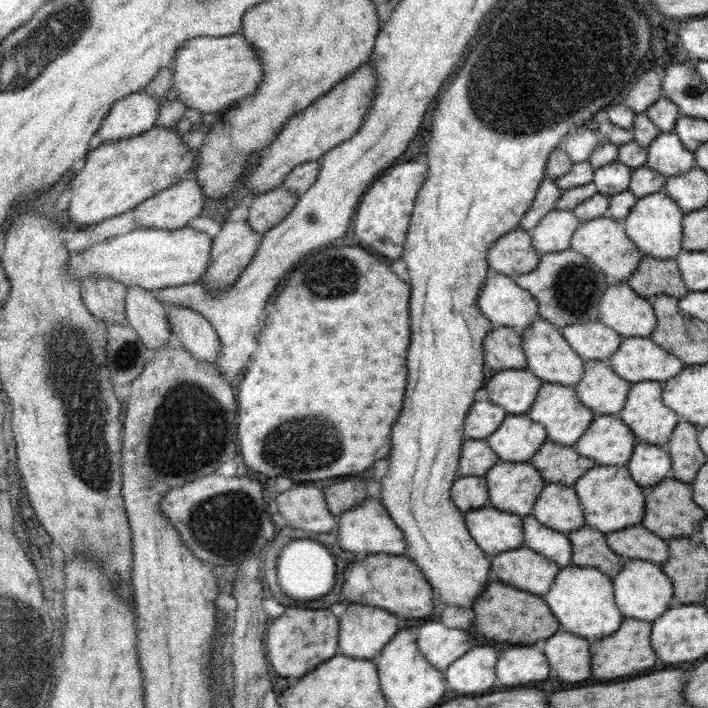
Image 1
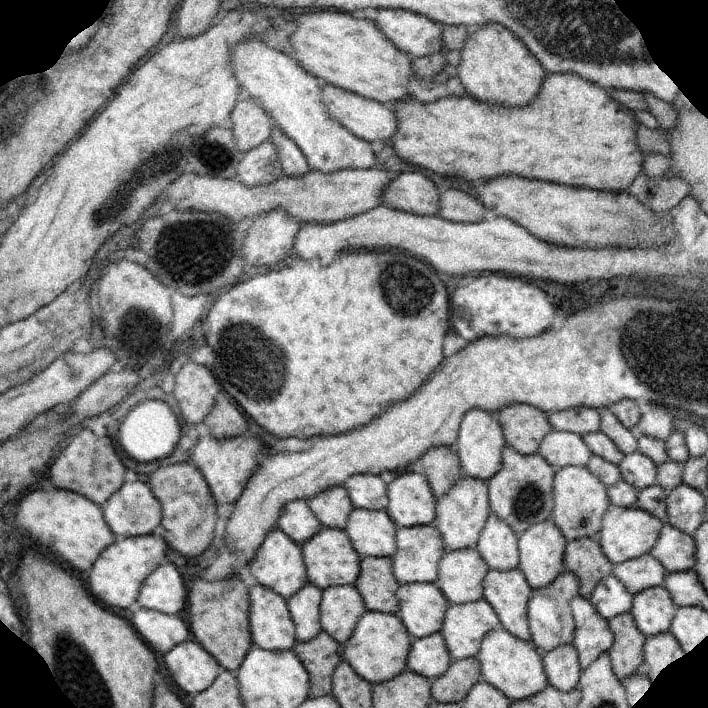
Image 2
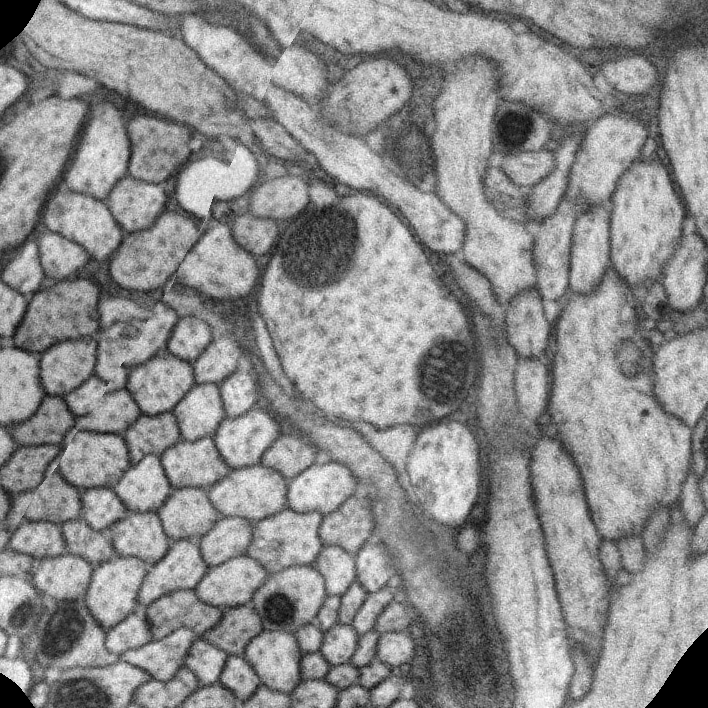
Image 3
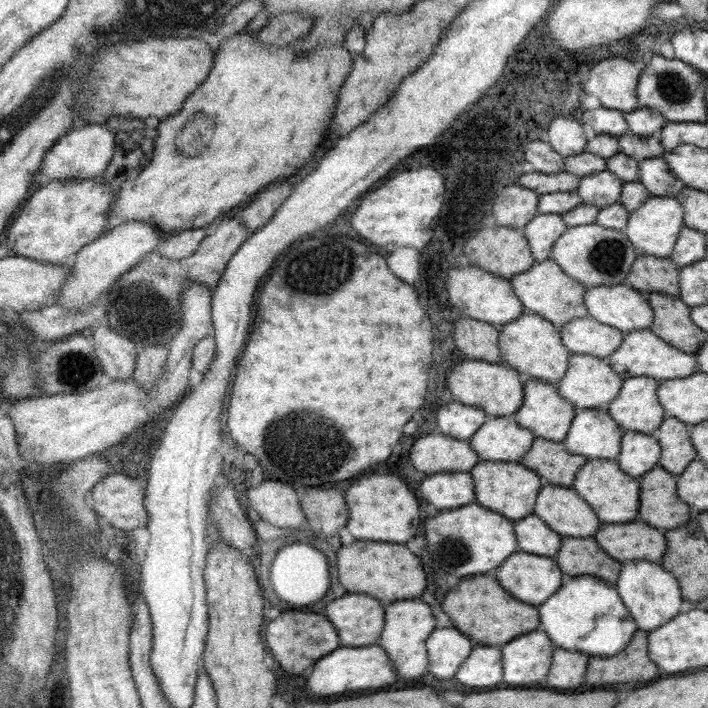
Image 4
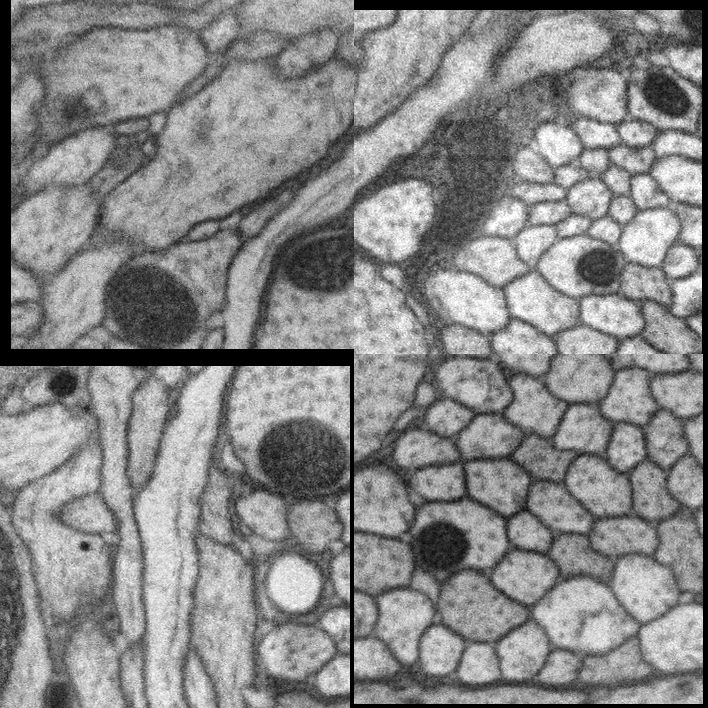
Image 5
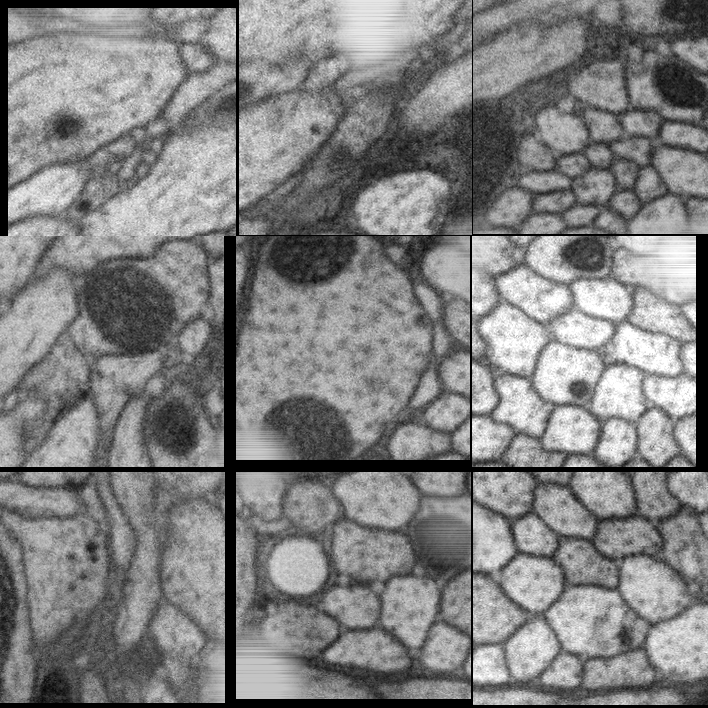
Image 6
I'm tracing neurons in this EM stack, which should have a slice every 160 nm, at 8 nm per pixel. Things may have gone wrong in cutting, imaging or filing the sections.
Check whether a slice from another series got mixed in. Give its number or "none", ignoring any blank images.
none

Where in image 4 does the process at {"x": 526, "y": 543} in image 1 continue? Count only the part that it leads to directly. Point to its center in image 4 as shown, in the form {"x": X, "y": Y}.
{"x": 532, "y": 536}

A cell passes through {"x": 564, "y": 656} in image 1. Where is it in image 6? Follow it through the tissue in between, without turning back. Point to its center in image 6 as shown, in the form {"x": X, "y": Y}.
{"x": 566, "y": 672}

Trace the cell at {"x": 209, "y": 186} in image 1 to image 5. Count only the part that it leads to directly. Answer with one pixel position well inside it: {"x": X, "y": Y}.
{"x": 248, "y": 130}

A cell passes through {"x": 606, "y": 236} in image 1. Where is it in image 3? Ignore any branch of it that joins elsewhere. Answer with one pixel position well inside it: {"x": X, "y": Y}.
{"x": 287, "y": 601}

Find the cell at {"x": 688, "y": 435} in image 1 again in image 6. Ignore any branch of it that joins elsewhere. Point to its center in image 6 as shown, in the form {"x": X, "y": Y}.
{"x": 655, "y": 445}

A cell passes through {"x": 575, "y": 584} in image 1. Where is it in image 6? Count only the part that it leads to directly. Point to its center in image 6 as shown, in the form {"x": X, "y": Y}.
{"x": 591, "y": 620}

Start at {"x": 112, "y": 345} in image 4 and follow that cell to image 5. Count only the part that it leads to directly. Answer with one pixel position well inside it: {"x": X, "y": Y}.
{"x": 111, "y": 382}

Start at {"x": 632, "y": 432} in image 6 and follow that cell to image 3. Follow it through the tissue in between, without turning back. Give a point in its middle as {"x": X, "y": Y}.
{"x": 100, "y": 507}

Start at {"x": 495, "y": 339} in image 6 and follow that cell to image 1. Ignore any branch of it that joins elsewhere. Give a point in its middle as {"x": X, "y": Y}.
{"x": 549, "y": 358}

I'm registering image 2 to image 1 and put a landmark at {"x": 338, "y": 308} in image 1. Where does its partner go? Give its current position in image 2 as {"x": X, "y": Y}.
{"x": 383, "y": 315}

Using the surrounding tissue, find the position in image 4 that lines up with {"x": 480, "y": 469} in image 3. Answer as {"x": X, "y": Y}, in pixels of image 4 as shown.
{"x": 378, "y": 183}

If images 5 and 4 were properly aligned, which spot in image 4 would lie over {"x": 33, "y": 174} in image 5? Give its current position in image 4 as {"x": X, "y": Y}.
{"x": 23, "y": 180}

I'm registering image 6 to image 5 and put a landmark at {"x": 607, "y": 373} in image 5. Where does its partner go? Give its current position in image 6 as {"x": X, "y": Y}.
{"x": 600, "y": 373}

